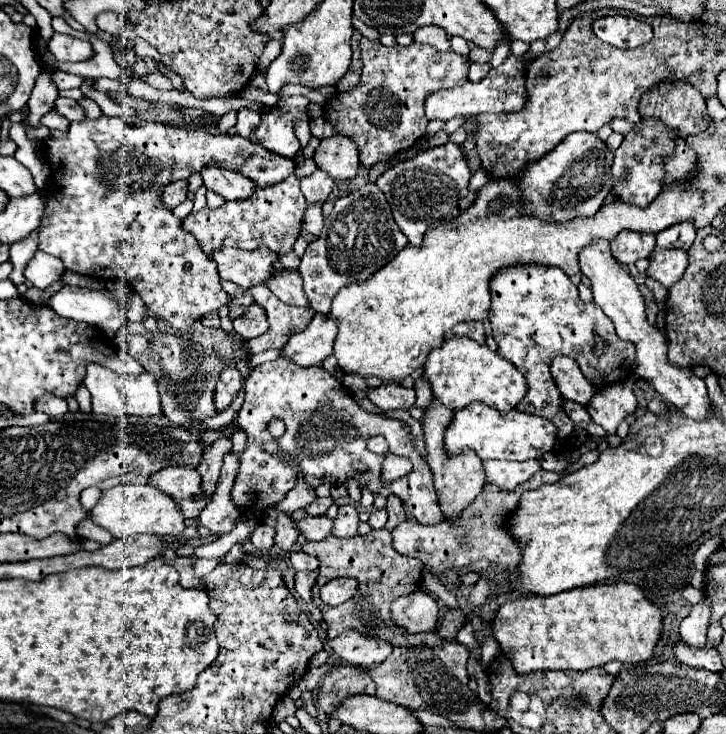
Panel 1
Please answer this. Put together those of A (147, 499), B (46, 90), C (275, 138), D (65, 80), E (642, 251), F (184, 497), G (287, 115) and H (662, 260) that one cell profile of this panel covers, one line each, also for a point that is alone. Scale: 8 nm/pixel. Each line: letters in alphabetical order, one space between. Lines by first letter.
A
B
C G
D
E
F
H

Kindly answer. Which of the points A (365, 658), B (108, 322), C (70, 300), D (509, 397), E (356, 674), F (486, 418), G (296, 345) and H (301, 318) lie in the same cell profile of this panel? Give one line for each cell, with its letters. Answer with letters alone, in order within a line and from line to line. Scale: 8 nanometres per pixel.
A
B C
D
E
F
G
H

